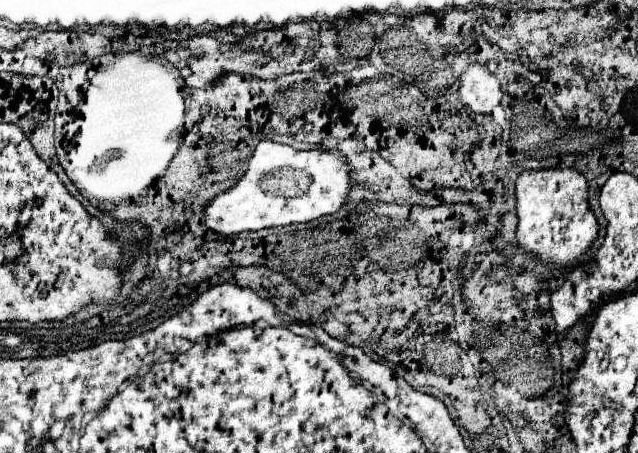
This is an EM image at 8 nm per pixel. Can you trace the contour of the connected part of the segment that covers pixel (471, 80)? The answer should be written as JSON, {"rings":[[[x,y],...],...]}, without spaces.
{"rings":[[[470,62],[460,76],[460,100],[478,114],[490,114],[500,104],[502,92],[498,78],[486,64]]]}

